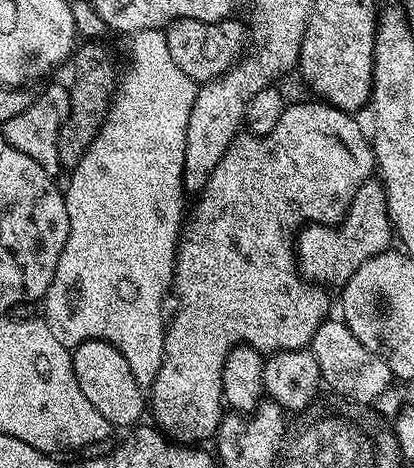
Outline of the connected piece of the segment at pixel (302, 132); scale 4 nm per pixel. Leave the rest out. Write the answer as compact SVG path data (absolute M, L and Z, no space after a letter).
M312 100L316 102L300 102L297 106L289 105L287 109L284 111L284 115L282 116L282 120L278 125L274 128L274 132L272 134L263 135L263 137L257 136L251 132L244 132L237 136L236 139L232 141L230 144L230 148L226 152L226 156L222 156L222 160L218 162L214 172L208 183L204 185L203 190L199 191L198 197L200 198L196 202L196 207L191 207L190 217L187 219L186 225L182 230L182 237L180 240L180 245L176 247L176 277L174 279L174 298L176 294L176 311L171 311L170 321L166 326L166 335L164 338L164 360L162 362L162 368L155 381L152 382L150 387L150 414L153 414L156 417L155 425L159 427L161 431L171 441L177 444L204 444L204 441L215 439L219 429L220 422L223 421L225 413L226 413L226 403L224 400L224 389L222 388L222 374L224 371L224 365L226 364L226 360L228 359L228 354L235 349L236 346L252 346L255 350L261 352L275 352L277 350L302 350L305 349L311 343L312 337L316 332L318 332L318 328L323 324L324 321L329 317L328 314L328 294L327 289L321 288L319 285L309 284L304 280L298 273L297 269L297 259L294 257L294 243L297 239L297 231L300 230L307 223L329 223L336 224L341 221L341 219L346 214L347 210L351 207L351 201L354 200L355 193L358 192L358 188L361 188L364 182L367 182L368 179L371 179L374 174L374 159L372 156L372 144L369 138L369 135L364 134L364 130L359 126L358 123L355 122L353 115L349 113L347 110L339 110L336 106L329 106L327 102L323 100Z

